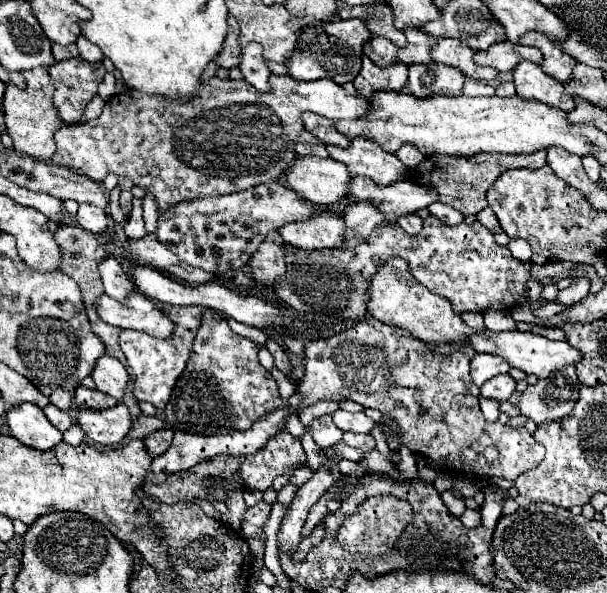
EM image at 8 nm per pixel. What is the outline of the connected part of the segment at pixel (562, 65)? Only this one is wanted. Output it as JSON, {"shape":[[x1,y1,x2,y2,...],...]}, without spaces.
{"shape":[[530,31,518,43,538,47,542,51,542,55,544,55,542,69,544,69,544,73,548,73,550,77,554,77,560,83,568,83,572,79,572,67,576,65,576,59,570,57,556,43,552,43,548,37,542,37,542,33]]}

